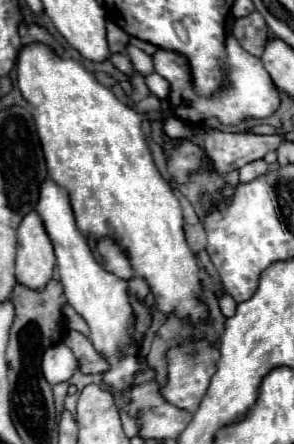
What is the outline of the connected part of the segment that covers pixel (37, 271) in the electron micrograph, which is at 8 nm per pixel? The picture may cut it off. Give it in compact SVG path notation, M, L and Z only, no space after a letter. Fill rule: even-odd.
M29 212L17 228L17 282L29 290L43 290L53 278L55 256L45 228L41 228L41 218L37 212Z

